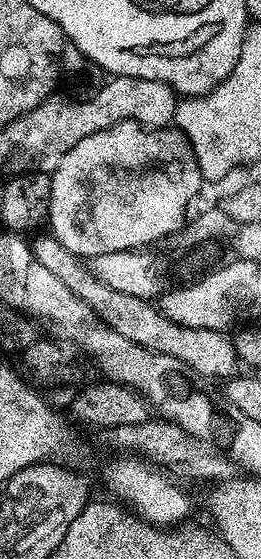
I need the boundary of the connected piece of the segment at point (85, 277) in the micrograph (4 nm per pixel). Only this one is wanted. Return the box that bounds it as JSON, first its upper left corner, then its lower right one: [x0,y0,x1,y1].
[30,232,241,380]

